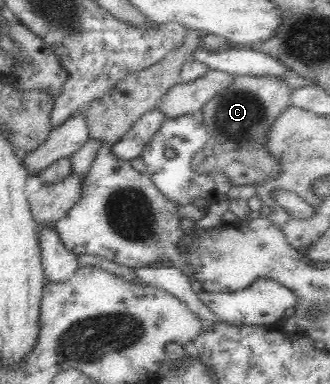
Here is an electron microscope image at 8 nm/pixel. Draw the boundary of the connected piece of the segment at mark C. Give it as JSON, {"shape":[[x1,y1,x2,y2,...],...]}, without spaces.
{"shape":[[239,76,235,77,235,82,211,98,201,110,203,123,209,132,210,139,191,158,191,169,198,174,221,173,229,178,233,186,243,184,257,184,267,178,275,178,280,174,280,161,274,158,266,148,267,134,272,128,272,123,290,106,290,95,292,89,284,80,277,77,261,76]]}

